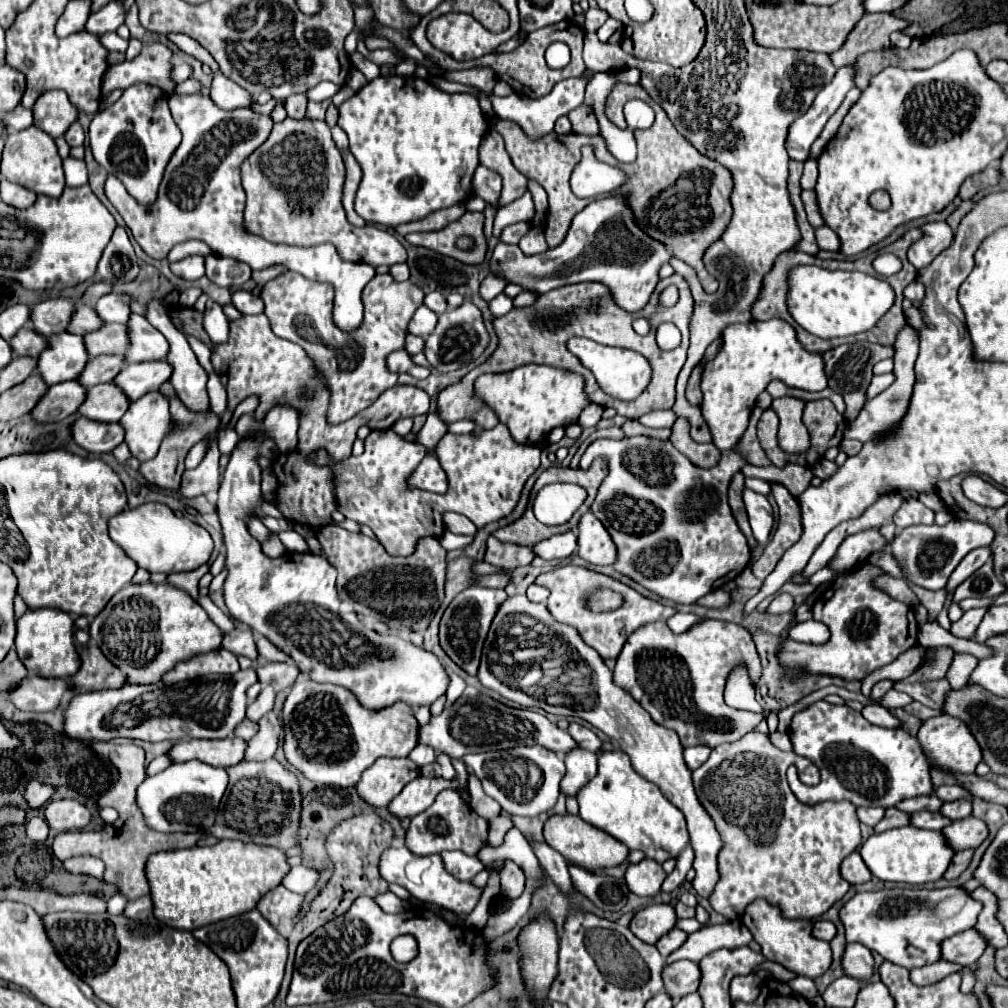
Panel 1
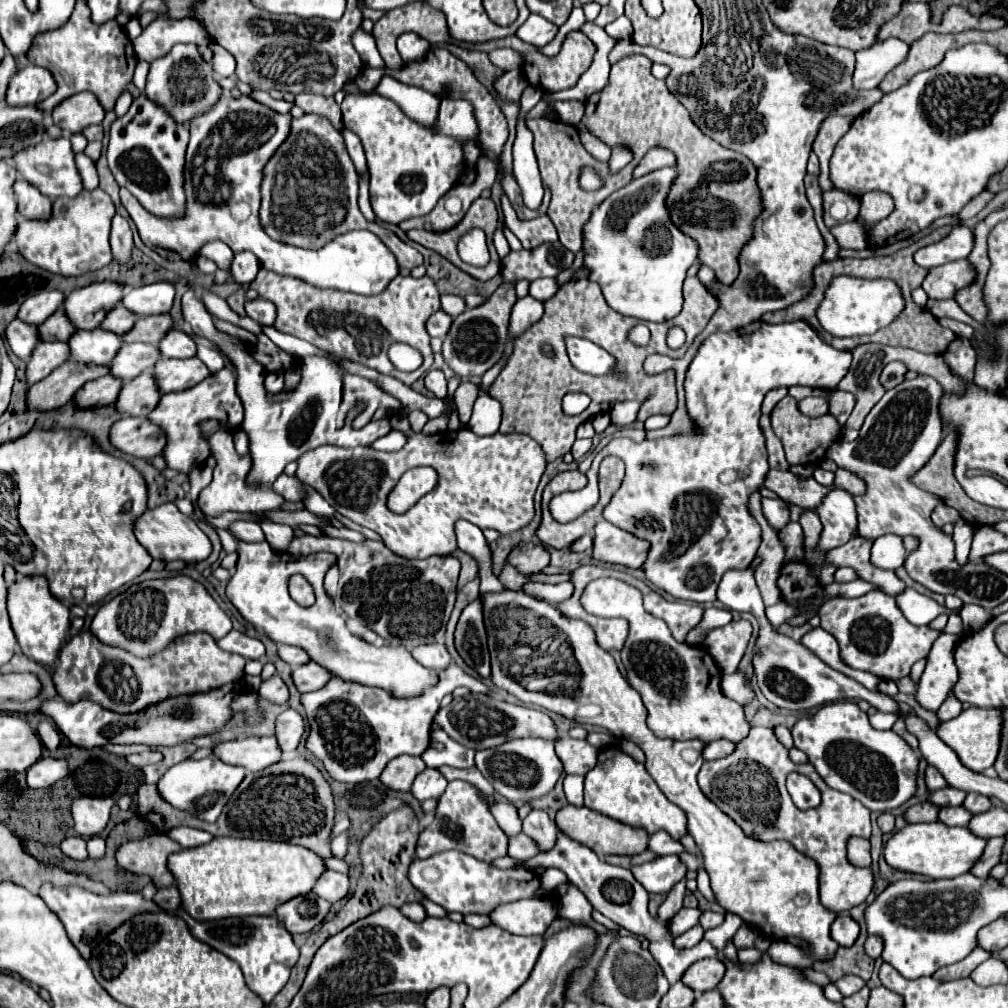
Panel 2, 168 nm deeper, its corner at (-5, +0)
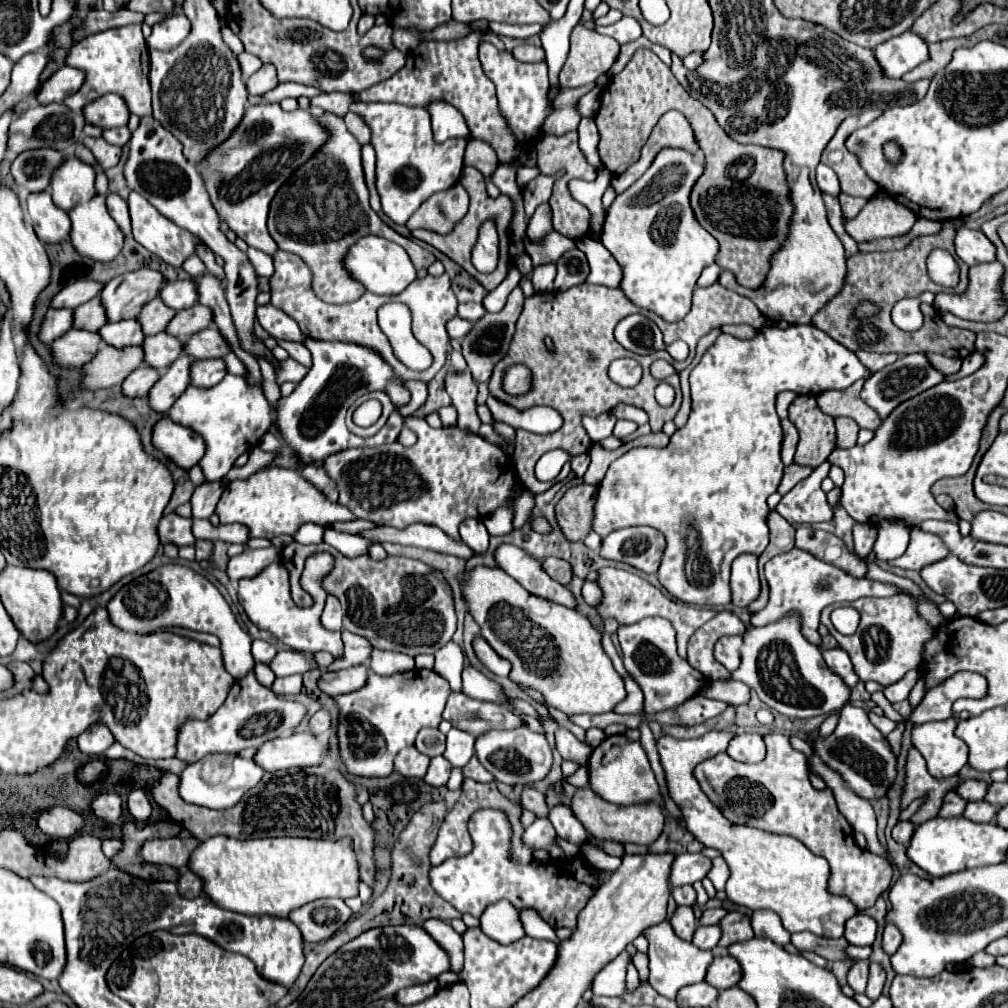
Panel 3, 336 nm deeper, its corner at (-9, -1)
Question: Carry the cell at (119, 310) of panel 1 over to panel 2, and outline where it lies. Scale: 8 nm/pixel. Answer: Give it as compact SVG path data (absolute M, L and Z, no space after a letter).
M154 282L144 288L130 290L122 302L126 308L136 312L138 316L152 316L152 314L170 312L174 294L176 290L172 282Z

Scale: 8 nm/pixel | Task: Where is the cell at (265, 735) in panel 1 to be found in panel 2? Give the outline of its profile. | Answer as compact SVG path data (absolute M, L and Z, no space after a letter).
M292 708L282 712L276 720L276 738L280 742L280 748L284 752L294 752L302 740L304 730L306 730L306 722L302 714L298 714Z

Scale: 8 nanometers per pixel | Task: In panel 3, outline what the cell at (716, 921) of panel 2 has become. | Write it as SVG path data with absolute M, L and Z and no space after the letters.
M728 913L724 915L724 919L720 919L720 929L722 929L722 939L720 939L720 947L728 947L730 943L736 941L748 941L752 939L752 927L750 927L750 919L742 913Z

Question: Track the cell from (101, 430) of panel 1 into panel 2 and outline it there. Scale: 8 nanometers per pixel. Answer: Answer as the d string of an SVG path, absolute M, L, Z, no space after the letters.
M128 416L112 426L112 444L136 458L150 460L154 456L162 456L166 442L168 438L162 428L144 416Z

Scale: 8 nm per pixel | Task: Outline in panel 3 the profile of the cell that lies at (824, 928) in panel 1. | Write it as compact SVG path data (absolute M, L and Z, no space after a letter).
M858 913L852 919L848 919L844 939L850 945L872 945L876 939L876 929L878 929L878 925L872 917Z

